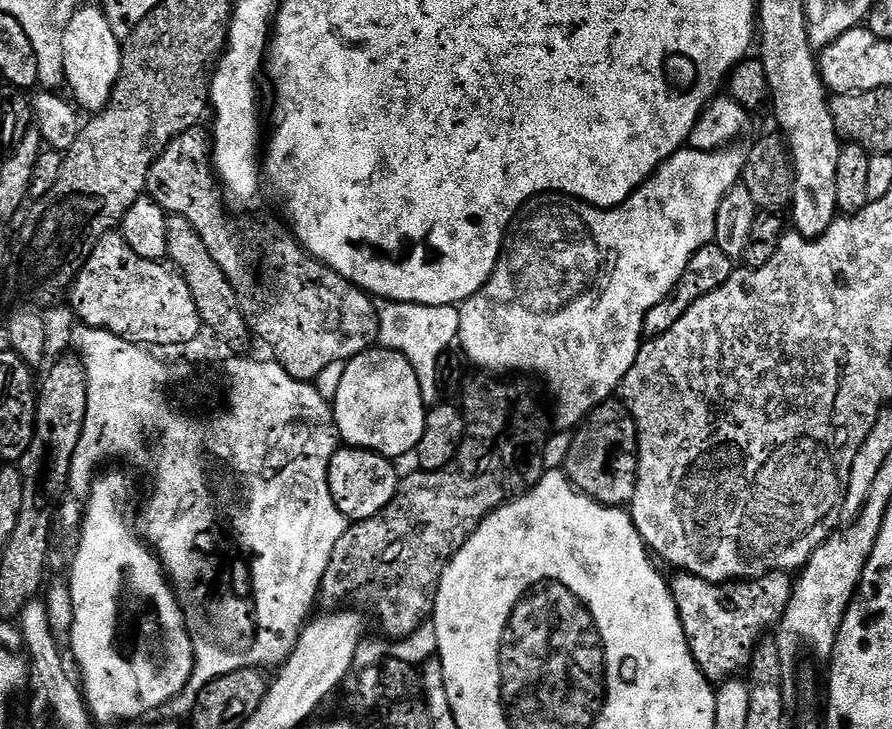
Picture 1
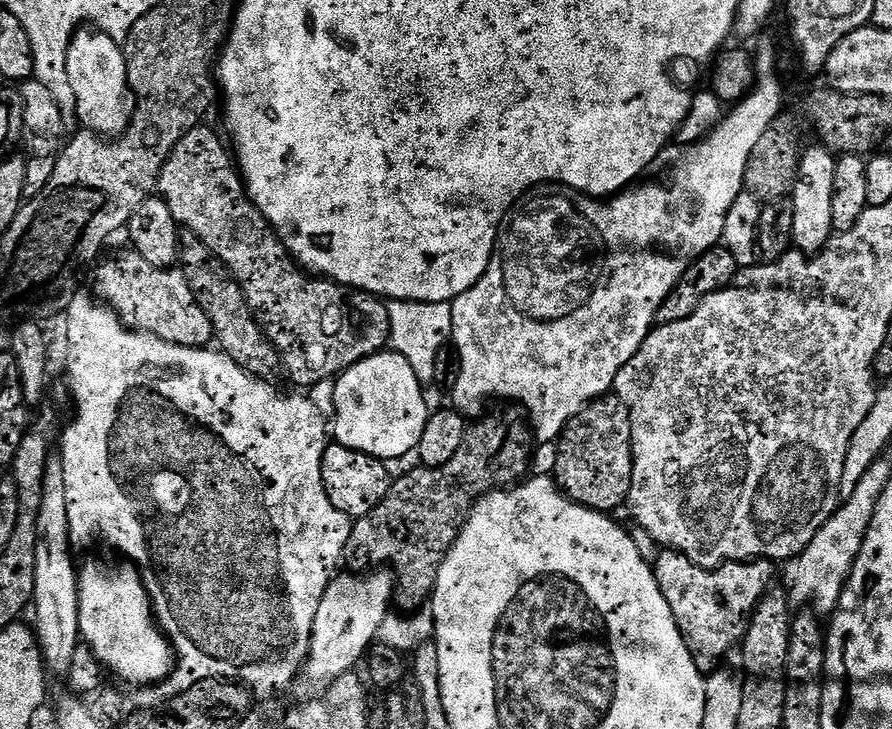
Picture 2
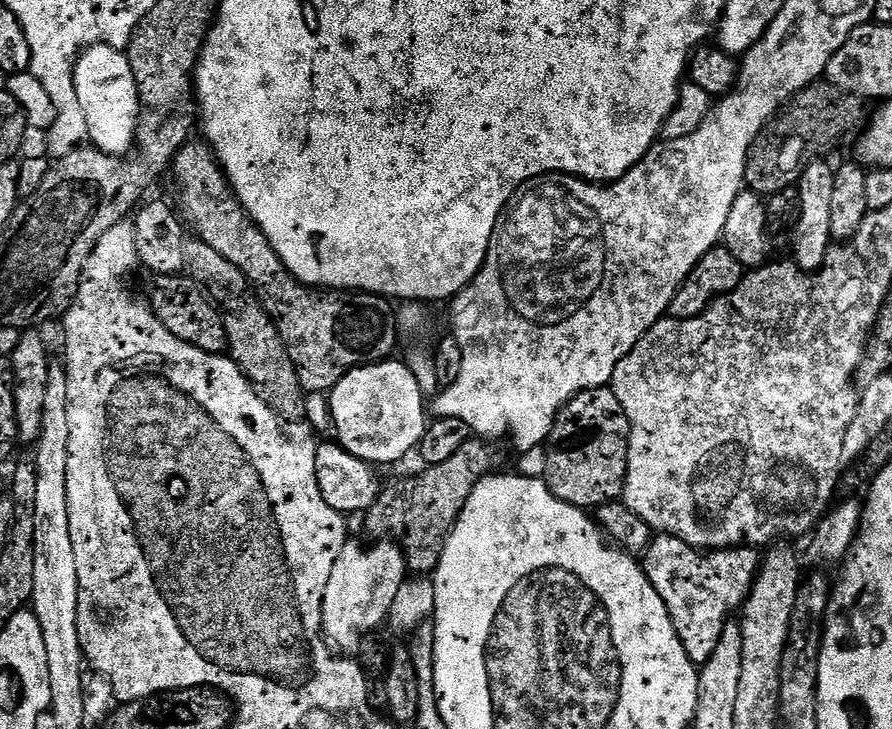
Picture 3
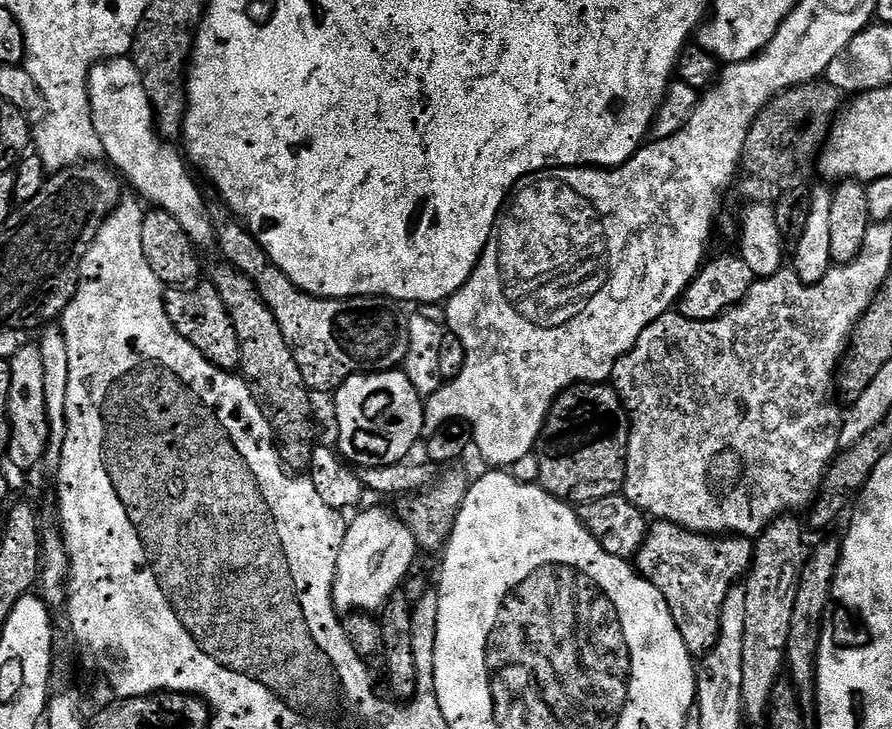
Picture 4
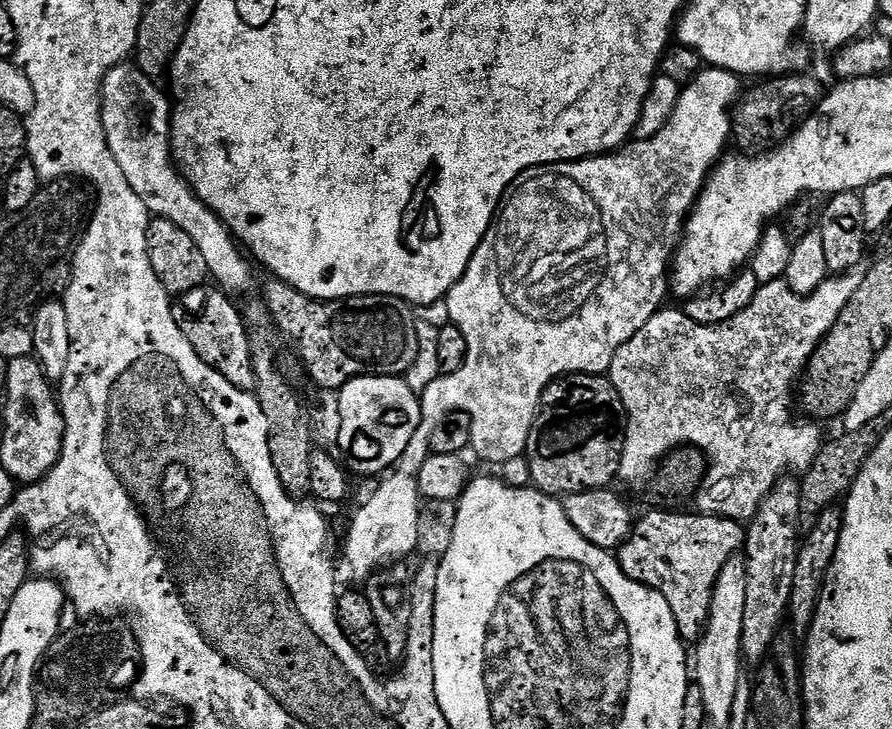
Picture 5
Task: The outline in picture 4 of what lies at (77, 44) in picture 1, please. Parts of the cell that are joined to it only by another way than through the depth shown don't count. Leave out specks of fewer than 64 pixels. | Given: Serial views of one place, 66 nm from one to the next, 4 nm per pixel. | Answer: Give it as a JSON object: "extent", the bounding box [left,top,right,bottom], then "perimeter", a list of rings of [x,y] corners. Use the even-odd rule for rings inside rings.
{"extent":[88,59,218,249],"perimeter":[[[132,59],[101,60],[93,66],[88,75],[88,97],[94,130],[98,130],[107,163],[127,183],[128,180],[132,183],[133,190],[137,192],[133,193],[141,201],[149,200],[153,209],[170,214],[170,218],[182,226],[197,249],[215,249],[218,244],[218,228],[215,223],[212,225],[208,204],[192,177],[193,169],[186,163],[181,149],[171,148],[168,145],[171,143],[160,135],[152,99],[146,94],[142,74],[138,74]]]}

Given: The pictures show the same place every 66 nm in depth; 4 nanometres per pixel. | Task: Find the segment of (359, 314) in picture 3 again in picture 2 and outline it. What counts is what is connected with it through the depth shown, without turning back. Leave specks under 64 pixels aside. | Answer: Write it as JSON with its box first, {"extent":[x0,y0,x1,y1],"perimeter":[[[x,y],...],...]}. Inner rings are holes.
{"extent":[158,126,391,390],"perimeter":[[[201,126],[180,139],[162,166],[158,192],[166,206],[170,206],[170,214],[174,214],[177,224],[194,233],[232,271],[250,310],[256,313],[268,339],[280,353],[283,371],[288,371],[289,378],[304,387],[301,389],[309,390],[324,379],[339,377],[350,366],[389,347],[391,322],[387,303],[370,292],[361,292],[359,288],[349,288],[347,284],[337,284],[327,278],[309,278],[298,270],[287,246],[280,241],[280,235],[252,205],[233,153],[224,149],[214,129]]]}

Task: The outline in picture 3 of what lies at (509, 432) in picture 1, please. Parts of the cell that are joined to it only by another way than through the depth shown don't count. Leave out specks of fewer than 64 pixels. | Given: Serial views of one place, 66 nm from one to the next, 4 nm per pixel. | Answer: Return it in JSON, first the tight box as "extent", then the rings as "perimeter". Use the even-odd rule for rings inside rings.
{"extent":[364,438,492,573],"perimeter":[[[473,438],[449,458],[447,462],[425,467],[425,472],[412,476],[409,480],[400,480],[383,489],[377,500],[372,503],[364,524],[372,538],[391,538],[404,550],[409,573],[435,573],[442,558],[442,550],[478,482],[489,475],[492,468],[492,452],[487,443]]]}

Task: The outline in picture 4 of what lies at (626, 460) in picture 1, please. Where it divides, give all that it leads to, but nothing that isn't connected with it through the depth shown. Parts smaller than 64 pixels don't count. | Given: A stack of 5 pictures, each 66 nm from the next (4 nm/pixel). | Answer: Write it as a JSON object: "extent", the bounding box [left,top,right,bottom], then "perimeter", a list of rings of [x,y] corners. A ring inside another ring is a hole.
{"extent":[534,383,628,506],"perimeter":[[[607,383],[576,384],[566,389],[561,396],[556,397],[548,411],[534,451],[538,458],[539,485],[554,498],[579,506],[619,493],[624,486],[624,463],[628,457],[628,412],[615,387]]]}

